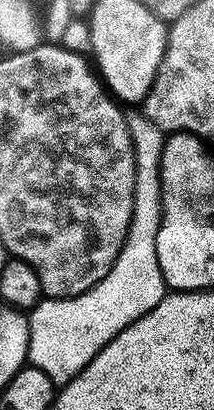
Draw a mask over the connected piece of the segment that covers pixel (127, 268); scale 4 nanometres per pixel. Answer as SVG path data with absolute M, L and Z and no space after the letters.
M133 111L127 115L132 145L136 155L135 206L131 227L128 229L123 251L115 267L91 291L83 296L59 300L43 299L29 315L29 360L36 369L46 373L57 387L70 384L103 352L123 331L149 314L168 296L169 288L162 274L158 257L158 237L162 227L162 181L161 165L165 150L166 134L155 127L144 114Z

